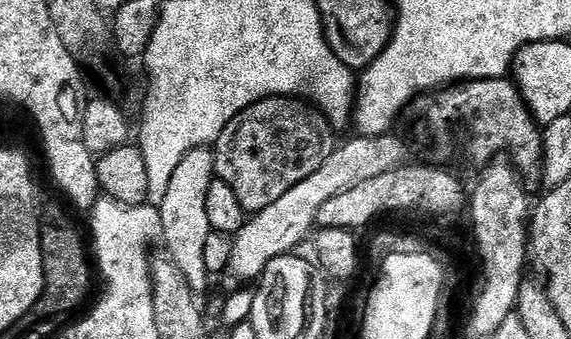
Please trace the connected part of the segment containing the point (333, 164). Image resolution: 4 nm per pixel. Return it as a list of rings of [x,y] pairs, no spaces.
[[[397,133],[378,135],[375,139],[352,138],[334,147],[327,161],[323,161],[323,165],[319,165],[319,169],[315,169],[307,181],[299,181],[299,185],[279,197],[279,201],[246,218],[243,229],[239,229],[233,239],[227,275],[238,279],[241,285],[260,280],[261,274],[271,261],[275,261],[275,257],[292,253],[301,241],[310,238],[317,227],[319,209],[323,209],[331,197],[339,197],[339,193],[347,193],[347,189],[355,189],[355,185],[363,185],[363,181],[371,181],[382,173],[391,173],[397,167],[406,166],[405,143]]]

